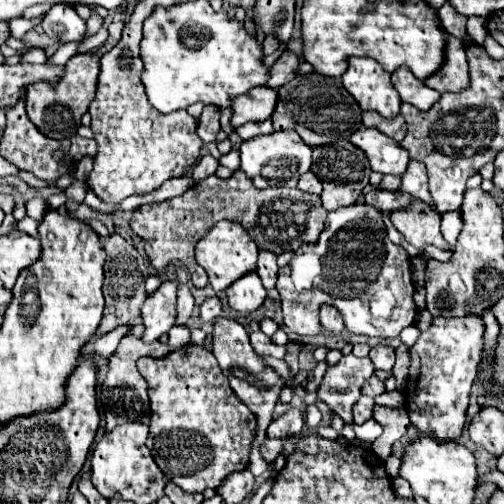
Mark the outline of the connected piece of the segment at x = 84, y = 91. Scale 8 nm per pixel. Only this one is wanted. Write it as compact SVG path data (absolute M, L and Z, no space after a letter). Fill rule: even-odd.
M117 13L113 22L108 26L109 38L104 44L91 52L75 54L65 64L65 74L59 78L55 86L47 86L45 82L35 82L35 86L27 86L27 114L31 122L49 138L61 140L67 136L77 134L77 128L81 126L81 116L87 112L91 100L95 98L95 86L97 86L97 74L100 72L100 59L117 44L121 38L124 27L125 13Z

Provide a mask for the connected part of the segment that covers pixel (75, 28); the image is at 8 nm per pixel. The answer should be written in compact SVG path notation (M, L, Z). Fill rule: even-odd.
M55 4L49 12L45 12L41 28L45 30L47 36L53 36L55 40L71 42L71 40L81 40L85 34L85 20L81 20L75 12L73 6L63 6Z

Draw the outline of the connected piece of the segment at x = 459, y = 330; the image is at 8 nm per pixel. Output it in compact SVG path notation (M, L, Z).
M473 314L463 318L433 318L431 326L421 332L419 340L411 348L409 382L405 390L407 412L419 430L439 442L457 440L461 436L471 386L481 362L483 330L485 326L481 316Z

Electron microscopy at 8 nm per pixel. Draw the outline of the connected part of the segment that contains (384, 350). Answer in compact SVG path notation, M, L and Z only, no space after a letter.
M379 344L379 346L373 346L371 348L369 358L375 364L375 368L385 370L385 372L391 372L391 368L395 364L395 350L391 346L381 346Z

